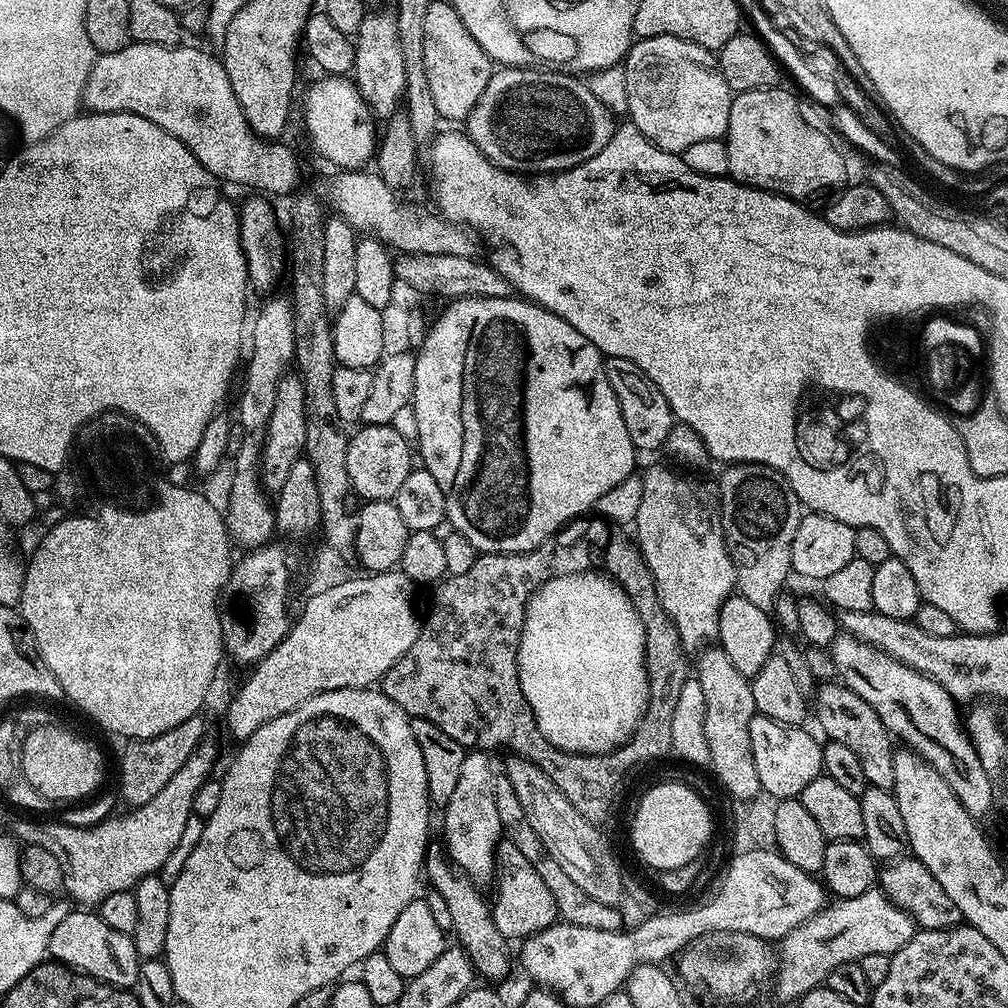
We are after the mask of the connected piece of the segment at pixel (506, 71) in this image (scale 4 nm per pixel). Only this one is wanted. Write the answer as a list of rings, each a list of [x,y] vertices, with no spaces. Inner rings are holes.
[[[536,66],[527,68],[501,67],[493,71],[482,98],[466,121],[466,135],[474,142],[481,154],[496,168],[521,174],[555,174],[565,172],[598,154],[614,131],[614,117],[589,90],[579,75],[564,70],[541,70]]]

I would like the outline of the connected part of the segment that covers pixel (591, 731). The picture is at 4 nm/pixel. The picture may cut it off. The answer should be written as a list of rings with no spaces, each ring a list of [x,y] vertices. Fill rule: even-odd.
[[[589,570],[550,578],[533,592],[532,597],[524,606],[524,625],[522,626],[520,645],[516,655],[518,682],[522,686],[524,703],[530,706],[539,732],[551,745],[562,749],[563,752],[578,753],[580,755],[600,755],[612,752],[628,741],[636,732],[636,729],[640,727],[644,712],[648,708],[648,671],[644,661],[646,634],[644,633],[644,618],[641,609],[637,605],[635,608],[632,604],[635,604],[633,597],[629,596],[613,577],[600,570],[597,570],[597,572]]]

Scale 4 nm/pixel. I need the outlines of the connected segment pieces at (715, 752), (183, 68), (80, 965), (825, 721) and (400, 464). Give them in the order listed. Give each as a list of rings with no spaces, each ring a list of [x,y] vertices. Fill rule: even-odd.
[[[709,646],[699,653],[698,659],[700,661],[695,661],[694,664],[694,678],[702,686],[702,695],[706,698],[706,746],[710,746],[710,768],[711,771],[716,771],[716,776],[720,779],[720,784],[725,788],[726,791],[732,795],[731,799],[733,801],[747,801],[756,798],[761,795],[762,789],[760,783],[758,782],[758,770],[754,770],[754,754],[750,750],[750,718],[757,716],[757,710],[754,706],[754,694],[752,693],[752,685],[750,683],[749,677],[738,674],[738,670],[734,670],[733,664],[730,663],[730,658],[726,658],[726,654],[718,646]]]
[[[130,42],[122,50],[97,55],[94,66],[86,78],[83,107],[93,112],[129,112],[138,114],[154,126],[162,126],[174,138],[178,138],[202,162],[202,166],[211,176],[228,184],[249,184],[250,189],[264,194],[273,192],[276,196],[284,196],[287,192],[297,191],[296,183],[300,180],[300,164],[296,156],[284,142],[269,142],[258,138],[250,130],[246,122],[246,114],[242,114],[242,106],[238,98],[234,98],[234,86],[230,86],[230,78],[226,78],[226,70],[219,59],[216,60],[208,52],[200,48],[184,48],[177,46],[154,46]]]
[[[69,910],[54,934],[50,934],[48,956],[55,963],[75,968],[85,976],[101,980],[103,984],[127,989],[135,985],[142,959],[136,952],[131,936],[122,934],[122,930],[113,930],[111,926],[106,926],[106,922],[102,922],[99,914],[92,910]]]
[[[821,683],[814,694],[814,720],[815,716],[827,739],[842,742],[842,746],[847,746],[853,754],[858,754],[862,774],[866,774],[871,787],[881,788],[887,792],[895,789],[894,758],[892,757],[894,737],[882,722],[882,718],[874,714],[874,710],[864,699],[841,683]]]
[[[364,424],[348,437],[346,470],[350,474],[352,489],[361,501],[392,500],[398,488],[412,472],[410,456],[413,445],[392,424]],[[357,430],[357,432],[355,432]]]

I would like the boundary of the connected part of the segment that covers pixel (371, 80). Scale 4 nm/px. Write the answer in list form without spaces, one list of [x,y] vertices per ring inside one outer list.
[[[365,11],[362,26],[354,38],[356,53],[351,75],[356,88],[376,118],[387,118],[401,107],[406,86],[406,65],[402,63],[402,42],[398,42],[398,22],[391,11]]]

